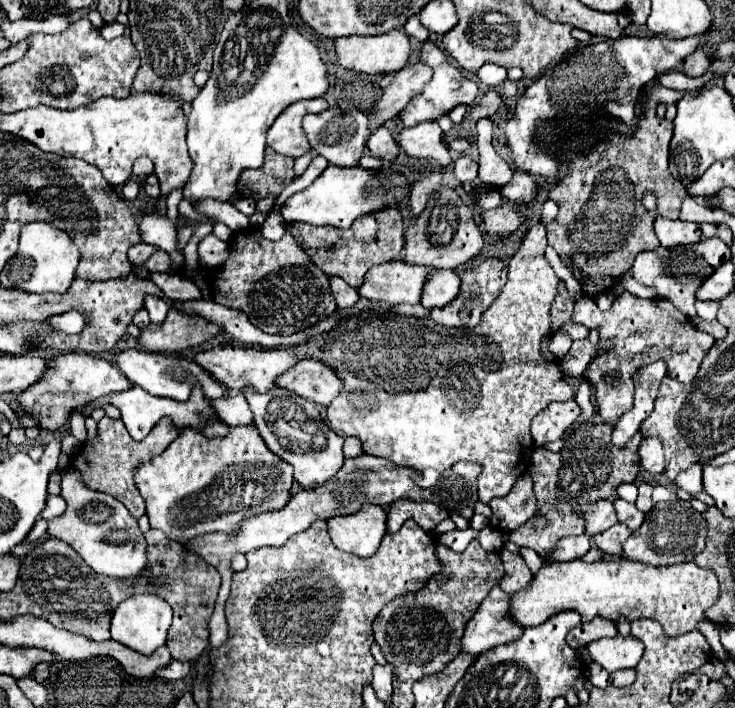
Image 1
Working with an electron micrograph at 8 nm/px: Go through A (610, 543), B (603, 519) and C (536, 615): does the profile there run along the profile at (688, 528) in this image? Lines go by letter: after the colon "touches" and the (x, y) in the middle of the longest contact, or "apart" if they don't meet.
A: touches (623, 544)
B: apart
C: touches (655, 564)

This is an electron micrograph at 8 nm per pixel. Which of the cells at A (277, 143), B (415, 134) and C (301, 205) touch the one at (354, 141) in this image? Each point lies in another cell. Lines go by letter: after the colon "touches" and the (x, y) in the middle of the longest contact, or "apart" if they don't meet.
A: touches (302, 123)
B: apart
C: touches (341, 165)

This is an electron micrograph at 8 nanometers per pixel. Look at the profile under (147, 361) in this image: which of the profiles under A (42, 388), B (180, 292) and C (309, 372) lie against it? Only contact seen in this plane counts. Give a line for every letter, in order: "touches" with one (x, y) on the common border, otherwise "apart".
A: touches (123, 373)
B: apart
C: apart

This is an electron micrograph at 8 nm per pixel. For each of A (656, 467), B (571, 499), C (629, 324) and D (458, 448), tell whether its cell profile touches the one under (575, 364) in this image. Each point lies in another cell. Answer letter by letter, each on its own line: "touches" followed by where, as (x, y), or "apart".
A: apart
B: apart
C: touches (591, 362)
D: touches (561, 369)

